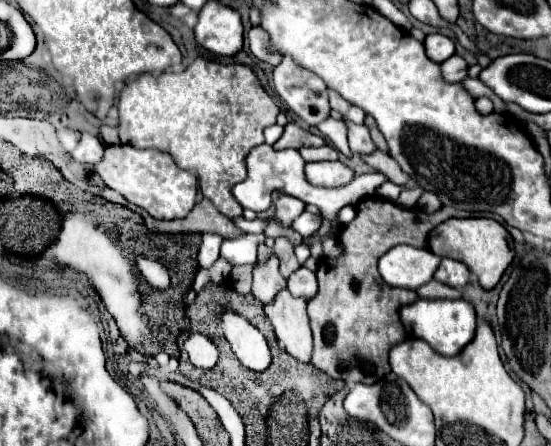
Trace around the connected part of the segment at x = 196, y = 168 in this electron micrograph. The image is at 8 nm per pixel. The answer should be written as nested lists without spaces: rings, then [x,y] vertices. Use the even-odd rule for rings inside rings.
[[[196,58],[178,76],[174,72],[162,72],[158,76],[142,74],[130,80],[118,98],[120,110],[120,140],[134,148],[156,148],[168,152],[178,166],[198,176],[200,190],[212,204],[230,220],[242,216],[242,206],[232,196],[232,186],[246,178],[246,156],[248,152],[264,142],[262,130],[276,122],[280,108],[260,86],[256,74],[244,64],[220,64],[206,58]]]

